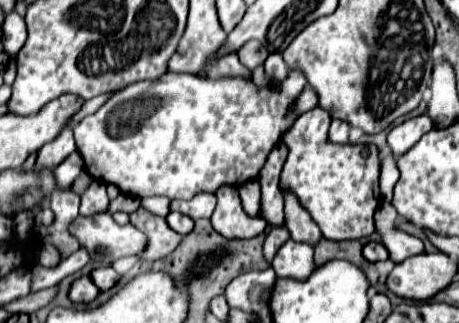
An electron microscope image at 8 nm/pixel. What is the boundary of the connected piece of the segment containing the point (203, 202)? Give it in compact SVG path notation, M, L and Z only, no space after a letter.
M203 191L203 193L195 195L189 201L177 201L177 199L171 201L169 209L171 211L179 211L183 215L189 215L191 219L201 219L201 217L211 217L211 213L215 209L215 203L217 203L215 195Z

